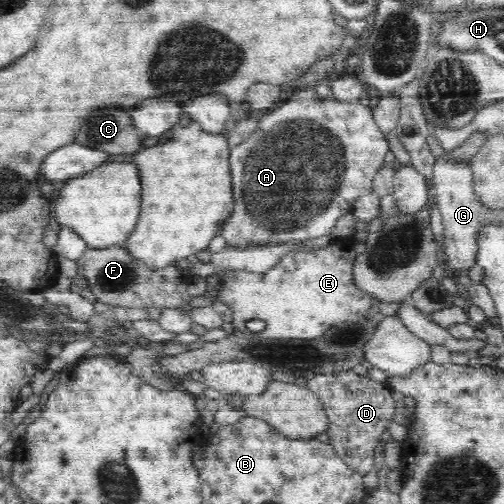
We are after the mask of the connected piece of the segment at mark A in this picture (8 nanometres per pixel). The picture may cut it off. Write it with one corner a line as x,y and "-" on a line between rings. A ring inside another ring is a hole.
313,86
308,88
300,88
297,91
292,91
292,96
285,96
283,101
268,114
264,115
259,121
256,130
250,133
250,136
231,148
229,152
230,174
231,176
231,189
235,200
232,214
223,222
219,235
226,239
228,247
232,248
254,248
264,245
280,244
290,241
305,241
306,239
316,238
318,236
330,235
332,228
340,216
350,212
353,202
358,200
365,194
373,192
373,180
378,170
382,168
384,157
388,154
389,146
388,139
386,139
383,132
376,126
376,120
372,115
371,107
364,107
359,102
338,102
333,97
321,99
317,96

